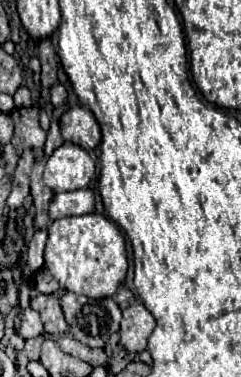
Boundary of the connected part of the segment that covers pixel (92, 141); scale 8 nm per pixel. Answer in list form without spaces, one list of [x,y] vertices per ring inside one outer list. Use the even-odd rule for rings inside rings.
[[[71,106],[59,120],[61,136],[63,140],[69,140],[85,150],[95,150],[101,142],[101,130],[99,124],[87,108]]]

